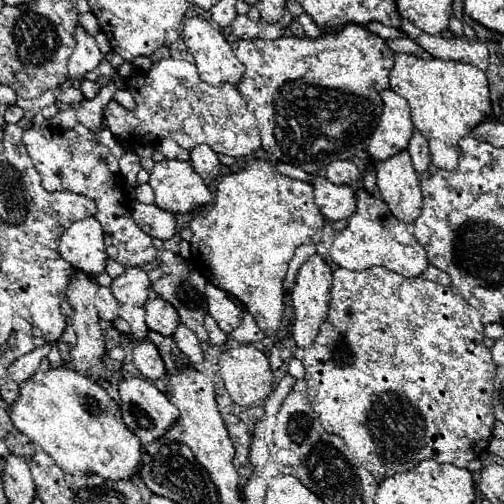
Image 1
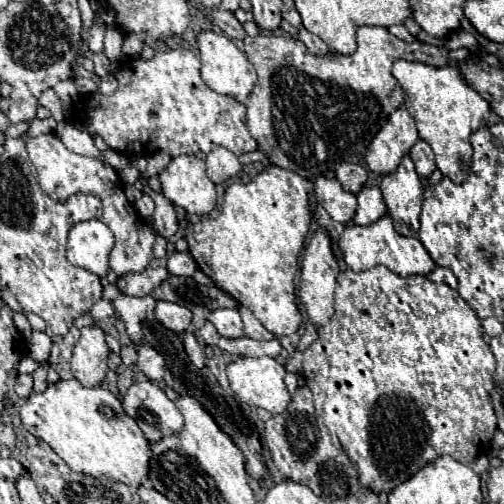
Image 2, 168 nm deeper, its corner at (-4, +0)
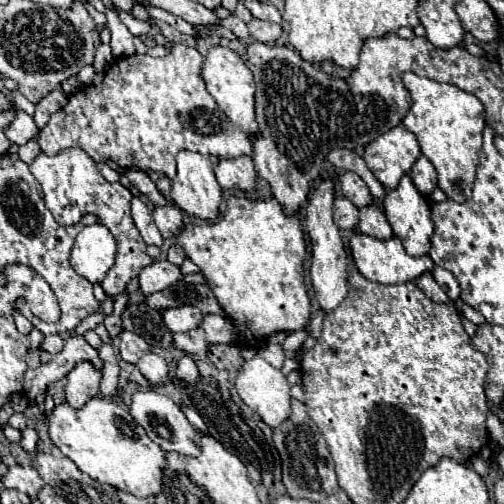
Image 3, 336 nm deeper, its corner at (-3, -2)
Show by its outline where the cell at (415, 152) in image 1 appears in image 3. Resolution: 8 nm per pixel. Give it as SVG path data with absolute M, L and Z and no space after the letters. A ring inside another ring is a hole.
M422 155L410 169L410 177L416 185L416 189L422 193L422 195L428 195L434 191L436 187L436 169L434 165Z

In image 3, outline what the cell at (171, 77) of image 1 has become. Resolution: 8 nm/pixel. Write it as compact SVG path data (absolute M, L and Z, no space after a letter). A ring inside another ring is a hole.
M176 43L166 57L150 57L150 55L130 55L124 59L116 59L104 75L100 85L82 87L78 93L70 95L68 105L56 111L46 127L40 131L38 145L44 153L52 155L56 151L68 147L84 149L94 161L112 159L124 169L140 169L140 171L158 171L172 179L176 175L176 155L178 151L208 151L214 157L240 157L252 155L250 137L226 117L224 111L216 105L216 101L208 95L206 85L200 77L204 57L194 49Z

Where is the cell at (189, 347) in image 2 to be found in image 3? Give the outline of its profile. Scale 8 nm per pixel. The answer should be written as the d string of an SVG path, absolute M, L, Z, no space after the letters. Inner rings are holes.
M184 355L180 361L178 361L178 367L176 367L176 377L184 379L186 383L194 383L198 379L198 367L196 367L196 361L192 359L192 355Z

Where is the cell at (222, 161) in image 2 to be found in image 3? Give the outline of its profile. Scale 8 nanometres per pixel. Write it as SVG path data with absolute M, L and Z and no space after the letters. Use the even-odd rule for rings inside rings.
M252 157L218 159L218 163L214 165L214 173L222 189L252 191L256 185L256 171Z

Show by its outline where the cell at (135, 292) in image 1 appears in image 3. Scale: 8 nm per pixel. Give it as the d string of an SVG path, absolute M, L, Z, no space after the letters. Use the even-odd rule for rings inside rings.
M164 257L156 259L152 265L144 267L138 275L138 283L140 283L140 291L148 297L156 291L162 291L166 287L170 287L172 283L176 283L178 279L182 279L182 273L176 265L168 263Z

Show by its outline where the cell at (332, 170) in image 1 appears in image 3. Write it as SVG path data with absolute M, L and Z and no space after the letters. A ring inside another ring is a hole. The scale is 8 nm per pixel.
M344 171L338 175L338 187L344 193L344 197L350 199L356 207L370 205L370 201L372 201L368 185L352 171Z

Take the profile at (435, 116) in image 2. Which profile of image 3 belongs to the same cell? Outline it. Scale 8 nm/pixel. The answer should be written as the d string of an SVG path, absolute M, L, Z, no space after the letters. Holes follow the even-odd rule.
M402 73L404 87L410 91L412 107L404 117L404 125L420 143L422 153L432 161L438 173L438 187L454 201L464 203L472 197L472 183L482 147L482 129L486 125L482 101L450 83L438 83L416 73Z

